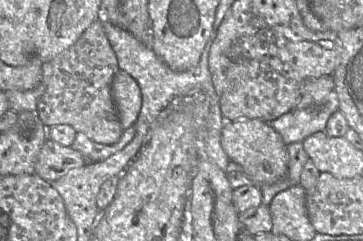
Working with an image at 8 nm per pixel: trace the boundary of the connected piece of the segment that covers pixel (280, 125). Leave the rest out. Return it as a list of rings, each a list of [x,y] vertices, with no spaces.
[[[333,89],[321,105],[291,110],[268,123],[288,145],[293,142],[302,142],[318,131],[325,131],[328,119],[338,110],[339,99]]]

